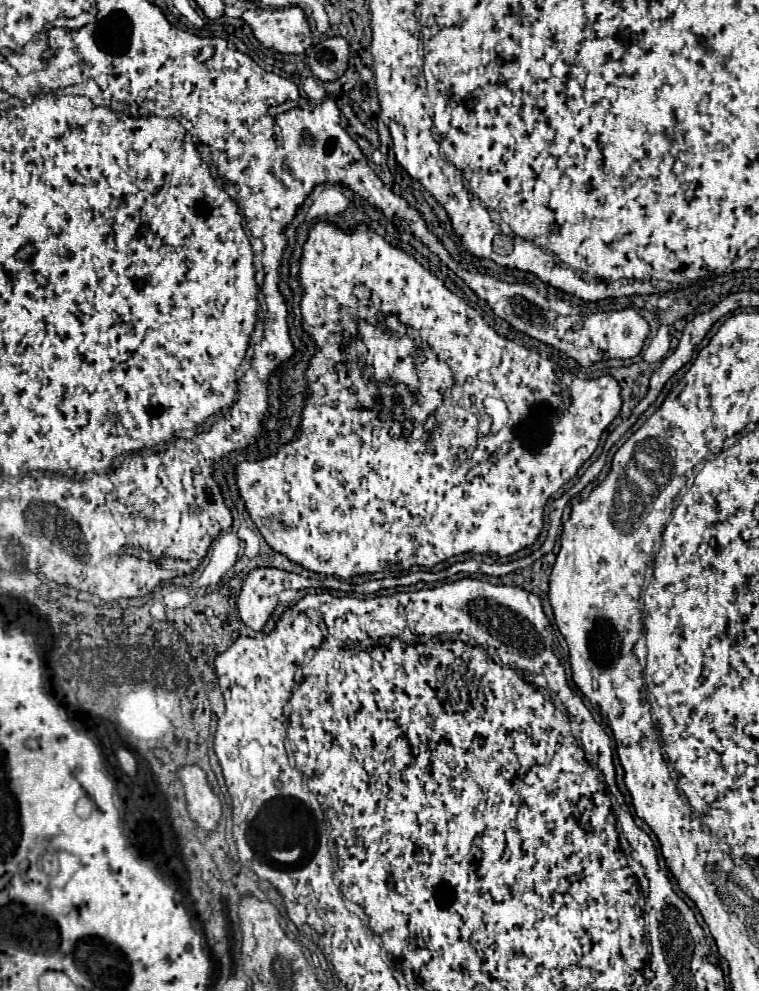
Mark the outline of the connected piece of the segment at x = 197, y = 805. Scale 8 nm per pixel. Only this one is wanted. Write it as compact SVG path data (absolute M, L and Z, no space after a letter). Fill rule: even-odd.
M185 765L177 769L177 777L183 783L191 819L203 829L215 829L221 817L221 803L213 793L205 771L199 765Z

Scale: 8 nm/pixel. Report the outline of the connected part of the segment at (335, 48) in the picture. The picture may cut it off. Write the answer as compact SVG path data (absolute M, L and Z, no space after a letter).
M343 37L321 39L307 53L313 75L321 81L337 81L347 71L349 43Z

